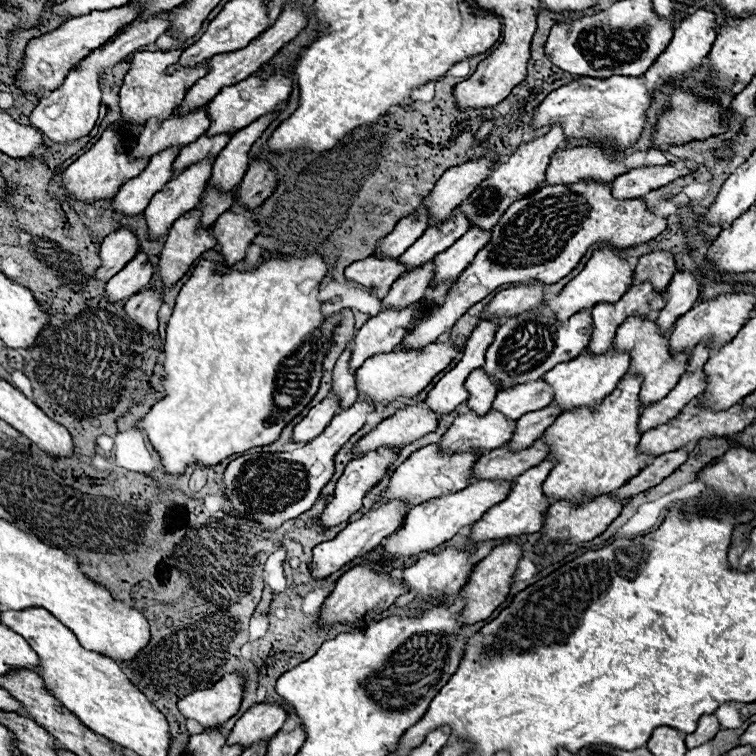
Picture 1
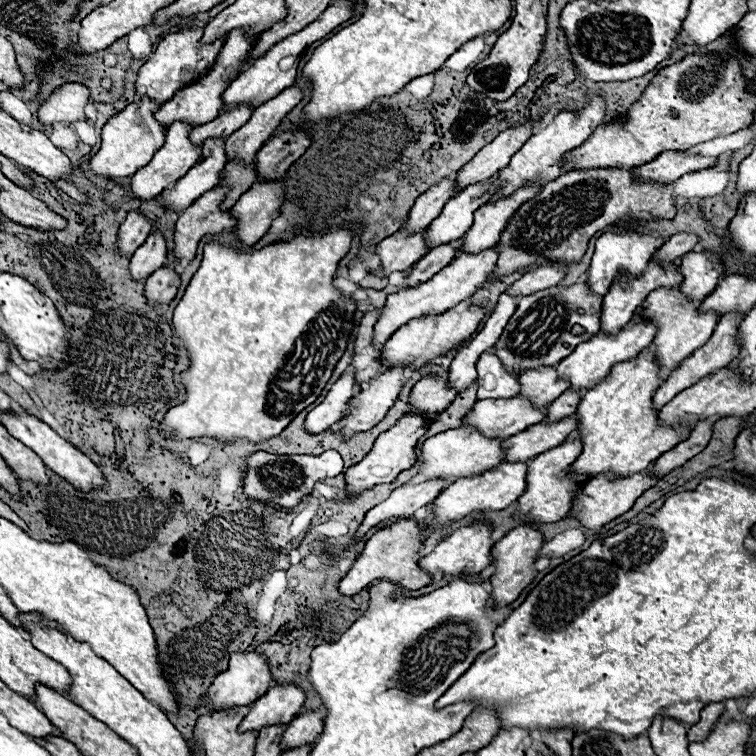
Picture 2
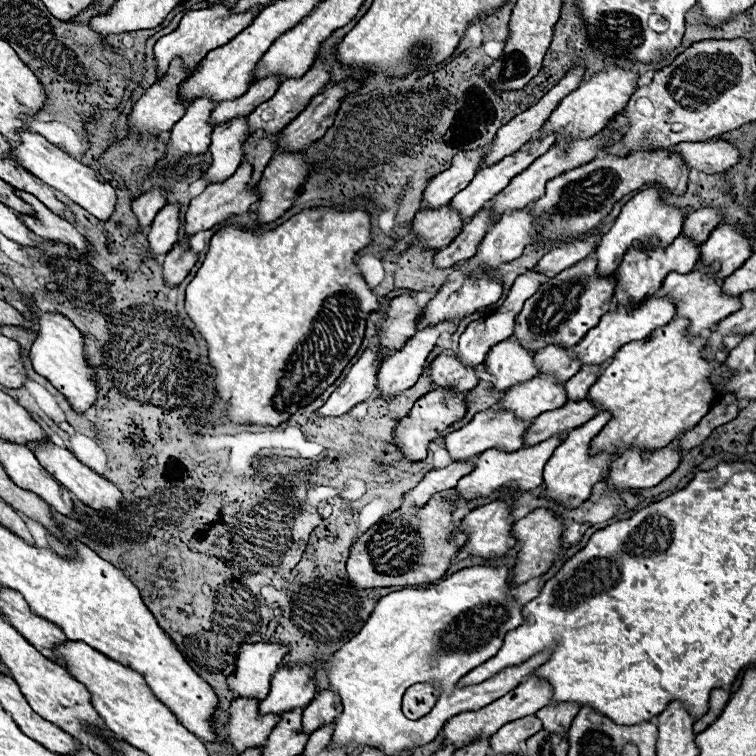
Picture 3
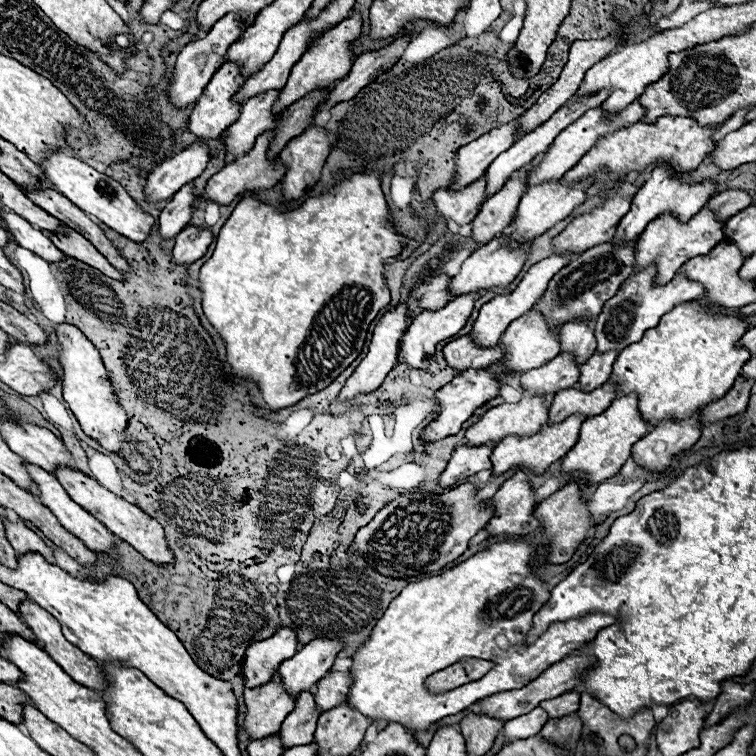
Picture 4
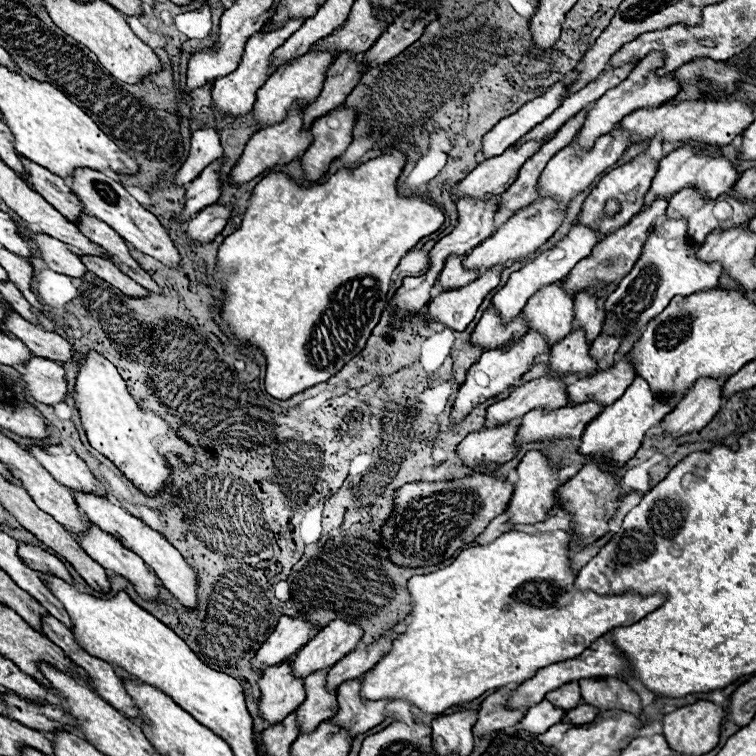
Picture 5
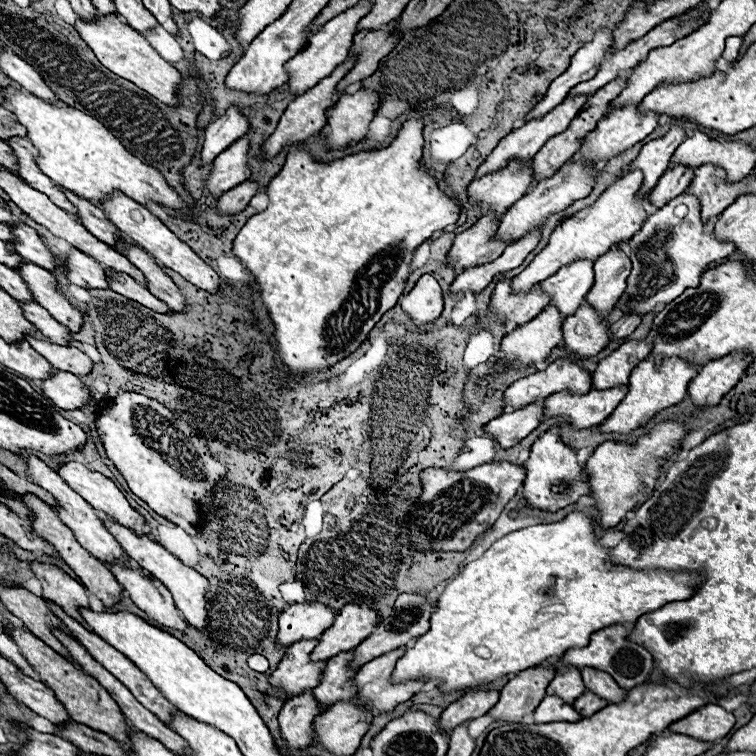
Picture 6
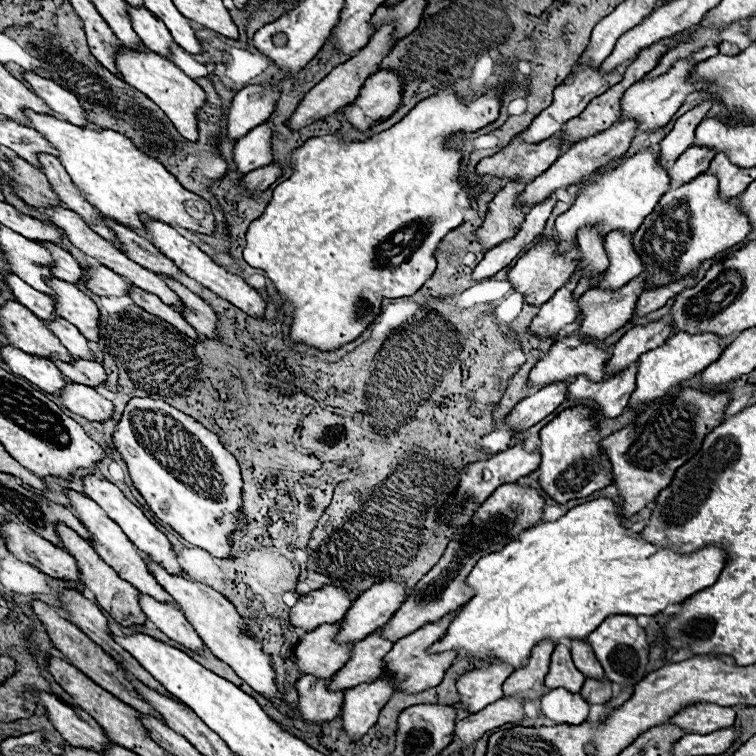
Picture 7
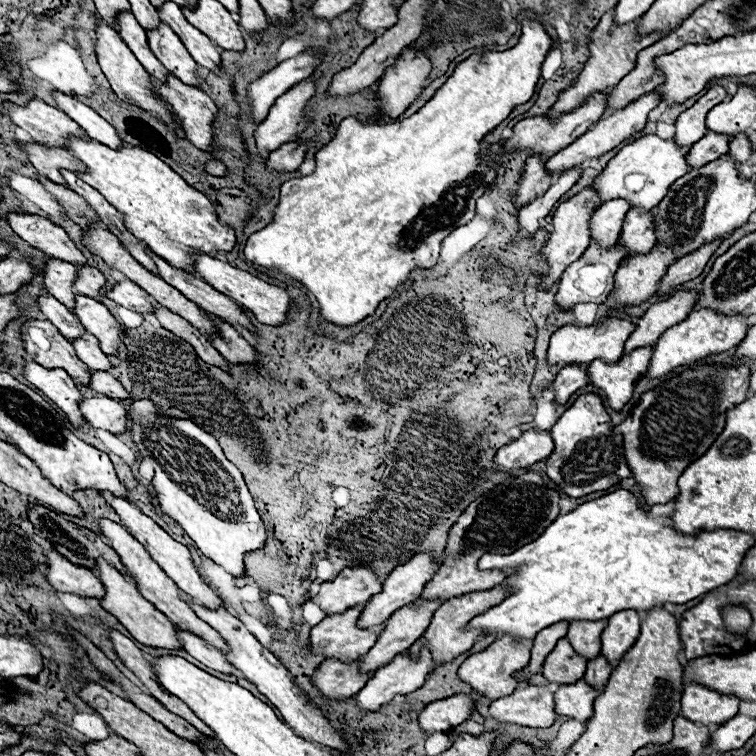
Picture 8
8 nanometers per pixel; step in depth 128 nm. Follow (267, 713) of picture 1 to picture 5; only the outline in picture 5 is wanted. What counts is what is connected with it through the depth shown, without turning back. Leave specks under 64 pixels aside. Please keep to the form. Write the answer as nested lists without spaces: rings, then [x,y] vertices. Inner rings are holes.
[[[342,620],[330,622],[298,650],[296,658],[290,662],[292,674],[296,678],[306,678],[318,670],[330,670],[334,662],[354,650],[358,638],[362,638],[362,630],[358,630],[358,626]]]

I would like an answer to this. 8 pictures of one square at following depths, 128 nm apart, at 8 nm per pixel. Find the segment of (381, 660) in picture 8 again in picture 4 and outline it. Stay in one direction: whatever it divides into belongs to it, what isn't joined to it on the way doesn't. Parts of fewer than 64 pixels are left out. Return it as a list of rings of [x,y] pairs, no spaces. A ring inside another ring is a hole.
[[[306,692],[306,694],[302,694],[302,698],[296,698],[294,710],[286,716],[286,720],[282,722],[282,726],[278,730],[284,750],[288,750],[292,746],[312,744],[316,720],[318,720],[318,712],[314,712],[314,694]]]

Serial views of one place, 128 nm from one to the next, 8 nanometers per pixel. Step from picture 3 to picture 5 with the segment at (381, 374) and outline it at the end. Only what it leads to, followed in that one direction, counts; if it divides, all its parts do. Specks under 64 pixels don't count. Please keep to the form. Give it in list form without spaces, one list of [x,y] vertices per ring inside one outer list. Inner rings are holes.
[[[494,266],[494,270],[488,270],[468,286],[448,290],[446,294],[432,298],[426,306],[428,310],[424,312],[424,324],[430,326],[440,322],[456,332],[466,330],[466,326],[474,320],[474,314],[482,304],[484,296],[498,286],[500,272],[502,266]]]

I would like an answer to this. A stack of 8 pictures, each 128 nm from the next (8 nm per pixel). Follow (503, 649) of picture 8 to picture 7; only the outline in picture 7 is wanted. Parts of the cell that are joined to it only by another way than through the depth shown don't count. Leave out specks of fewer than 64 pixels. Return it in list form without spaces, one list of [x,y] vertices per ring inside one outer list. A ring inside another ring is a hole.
[[[490,662],[462,674],[456,682],[460,694],[460,708],[472,714],[484,710],[492,702],[498,702],[504,696],[502,684],[512,670],[514,668],[506,666],[504,662]]]

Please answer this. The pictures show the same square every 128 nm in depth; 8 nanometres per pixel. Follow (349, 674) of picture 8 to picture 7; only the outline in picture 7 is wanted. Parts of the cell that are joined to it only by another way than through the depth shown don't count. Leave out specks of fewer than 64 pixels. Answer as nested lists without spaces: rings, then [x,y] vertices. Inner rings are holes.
[[[302,676],[296,682],[296,714],[306,724],[324,724],[340,714],[344,690],[330,692],[326,690],[326,682],[328,680],[318,680],[314,676]]]

